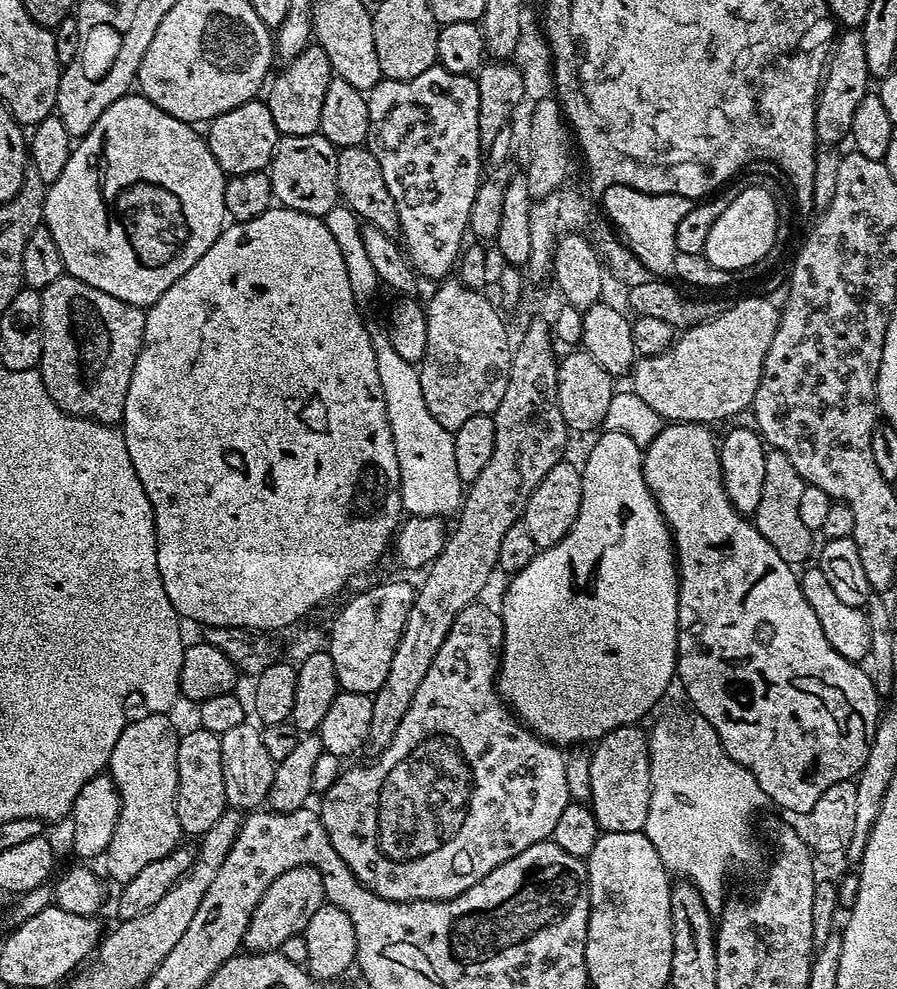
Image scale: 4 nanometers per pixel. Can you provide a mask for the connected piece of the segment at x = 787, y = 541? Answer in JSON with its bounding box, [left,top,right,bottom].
[754,450,814,566]

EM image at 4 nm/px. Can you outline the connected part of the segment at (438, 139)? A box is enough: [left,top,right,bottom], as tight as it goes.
[366,66,482,282]

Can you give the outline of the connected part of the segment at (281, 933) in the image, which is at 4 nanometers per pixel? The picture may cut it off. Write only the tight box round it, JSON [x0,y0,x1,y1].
[243,866,326,952]

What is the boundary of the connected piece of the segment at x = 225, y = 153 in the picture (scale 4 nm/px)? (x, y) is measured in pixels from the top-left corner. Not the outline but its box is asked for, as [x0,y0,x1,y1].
[206,98,281,176]

